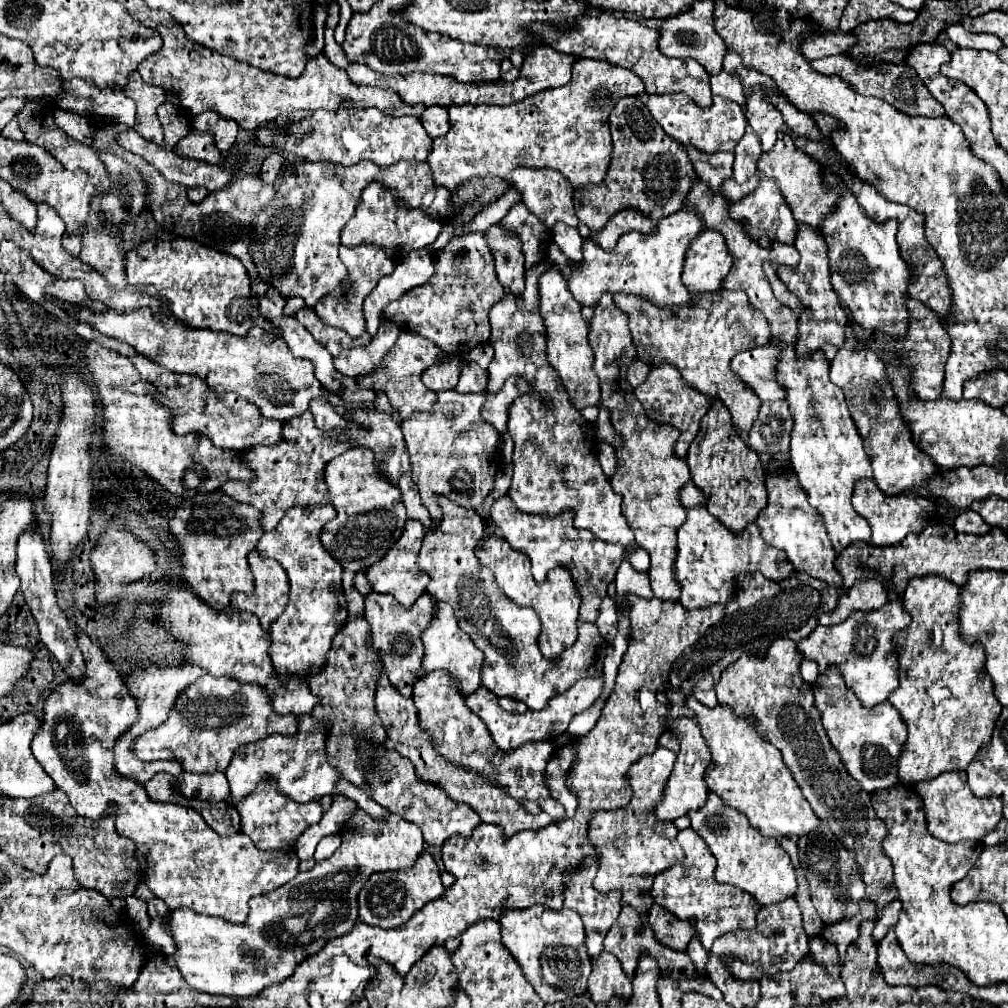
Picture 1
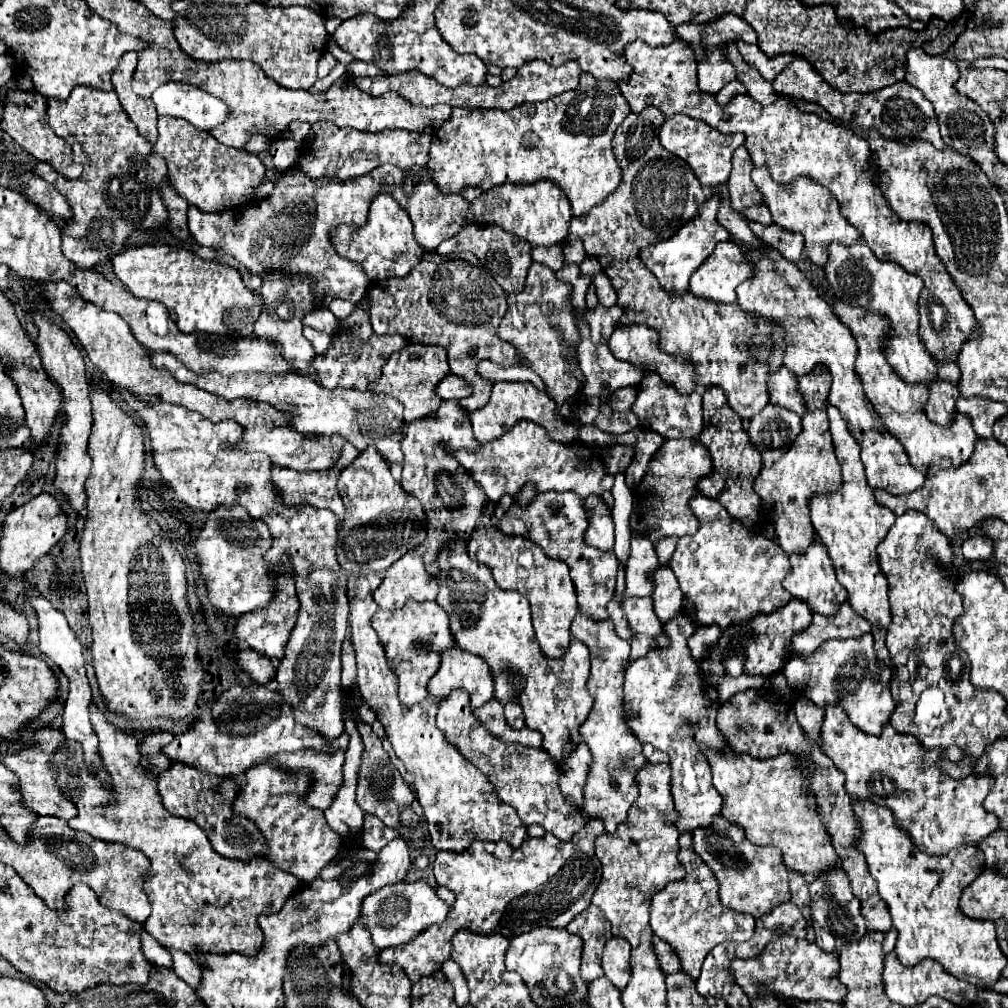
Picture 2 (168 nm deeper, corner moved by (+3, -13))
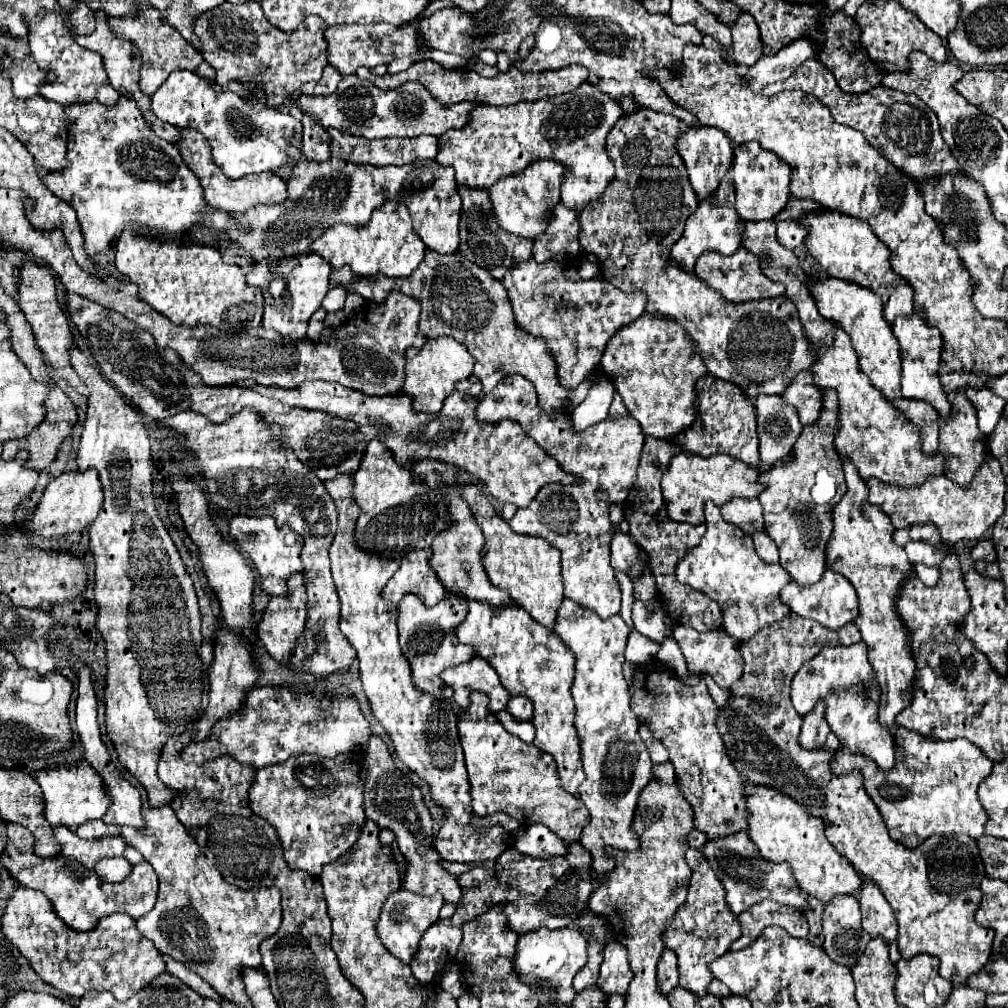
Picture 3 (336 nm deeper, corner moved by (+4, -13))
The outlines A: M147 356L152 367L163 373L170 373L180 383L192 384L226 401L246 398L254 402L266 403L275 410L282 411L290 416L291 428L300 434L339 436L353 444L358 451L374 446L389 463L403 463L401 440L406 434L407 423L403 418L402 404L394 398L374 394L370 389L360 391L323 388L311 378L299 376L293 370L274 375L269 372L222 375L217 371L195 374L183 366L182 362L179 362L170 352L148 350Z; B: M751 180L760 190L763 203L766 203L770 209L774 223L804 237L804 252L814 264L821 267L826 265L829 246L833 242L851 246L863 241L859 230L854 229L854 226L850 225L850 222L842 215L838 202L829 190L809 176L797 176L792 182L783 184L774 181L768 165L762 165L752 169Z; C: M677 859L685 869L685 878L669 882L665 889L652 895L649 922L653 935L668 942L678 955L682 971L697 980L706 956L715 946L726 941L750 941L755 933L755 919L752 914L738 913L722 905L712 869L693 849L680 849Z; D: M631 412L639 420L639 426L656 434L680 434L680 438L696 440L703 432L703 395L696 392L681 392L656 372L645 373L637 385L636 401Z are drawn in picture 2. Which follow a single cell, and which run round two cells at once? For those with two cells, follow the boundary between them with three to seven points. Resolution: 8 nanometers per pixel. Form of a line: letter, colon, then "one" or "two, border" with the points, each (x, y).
A: one
B: one
C: one
D: one

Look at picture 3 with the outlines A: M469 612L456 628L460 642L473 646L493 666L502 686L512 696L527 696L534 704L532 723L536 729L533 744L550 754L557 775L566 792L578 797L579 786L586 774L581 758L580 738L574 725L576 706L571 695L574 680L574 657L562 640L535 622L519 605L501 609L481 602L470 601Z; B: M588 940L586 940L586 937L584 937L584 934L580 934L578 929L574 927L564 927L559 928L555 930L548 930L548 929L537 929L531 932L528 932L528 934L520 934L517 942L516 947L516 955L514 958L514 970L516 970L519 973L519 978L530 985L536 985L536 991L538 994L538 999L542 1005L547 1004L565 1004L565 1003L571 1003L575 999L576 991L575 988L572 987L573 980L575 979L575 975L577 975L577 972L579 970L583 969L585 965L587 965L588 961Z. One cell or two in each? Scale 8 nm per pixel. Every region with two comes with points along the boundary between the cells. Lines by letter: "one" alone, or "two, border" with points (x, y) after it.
A: one
B: one

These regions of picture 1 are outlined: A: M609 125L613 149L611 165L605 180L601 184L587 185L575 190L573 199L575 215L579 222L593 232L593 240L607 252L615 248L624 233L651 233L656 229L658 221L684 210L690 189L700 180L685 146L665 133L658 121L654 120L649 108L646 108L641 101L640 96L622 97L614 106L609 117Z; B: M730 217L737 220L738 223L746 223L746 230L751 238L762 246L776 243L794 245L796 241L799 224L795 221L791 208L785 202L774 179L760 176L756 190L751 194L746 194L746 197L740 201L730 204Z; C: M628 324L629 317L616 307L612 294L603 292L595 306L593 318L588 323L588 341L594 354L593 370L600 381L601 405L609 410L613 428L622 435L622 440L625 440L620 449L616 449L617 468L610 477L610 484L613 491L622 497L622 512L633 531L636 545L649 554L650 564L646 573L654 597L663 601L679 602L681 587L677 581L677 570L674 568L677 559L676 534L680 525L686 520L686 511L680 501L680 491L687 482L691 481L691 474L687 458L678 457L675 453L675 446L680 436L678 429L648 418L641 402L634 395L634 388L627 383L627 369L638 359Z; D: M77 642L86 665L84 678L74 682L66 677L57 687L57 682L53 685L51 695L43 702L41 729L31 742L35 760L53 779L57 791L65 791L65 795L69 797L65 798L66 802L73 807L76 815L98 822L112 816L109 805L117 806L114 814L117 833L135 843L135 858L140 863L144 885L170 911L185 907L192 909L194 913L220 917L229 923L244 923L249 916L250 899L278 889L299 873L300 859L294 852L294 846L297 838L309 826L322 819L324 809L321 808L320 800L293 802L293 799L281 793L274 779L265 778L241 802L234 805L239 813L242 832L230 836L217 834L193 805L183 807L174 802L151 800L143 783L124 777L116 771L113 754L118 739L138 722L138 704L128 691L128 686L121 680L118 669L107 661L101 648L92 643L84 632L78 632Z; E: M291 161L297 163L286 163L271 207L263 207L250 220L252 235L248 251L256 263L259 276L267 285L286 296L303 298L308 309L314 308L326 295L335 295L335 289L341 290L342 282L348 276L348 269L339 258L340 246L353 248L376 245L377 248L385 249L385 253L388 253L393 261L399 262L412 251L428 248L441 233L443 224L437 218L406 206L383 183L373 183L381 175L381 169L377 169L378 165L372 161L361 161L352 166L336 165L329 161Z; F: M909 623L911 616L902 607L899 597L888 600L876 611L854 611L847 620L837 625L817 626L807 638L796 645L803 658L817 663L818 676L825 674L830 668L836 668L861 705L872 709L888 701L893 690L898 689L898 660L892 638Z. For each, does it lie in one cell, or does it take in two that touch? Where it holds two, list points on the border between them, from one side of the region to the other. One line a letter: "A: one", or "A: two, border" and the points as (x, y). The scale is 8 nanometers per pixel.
A: two, border (657, 222), (637, 209), (621, 209), (598, 231), (593, 233)
B: one
C: one
D: two, border (242, 832), (261, 849), (282, 848), (293, 850)
E: two, border (372, 183), (362, 191), (360, 201), (356, 205), (353, 215), (340, 230), (340, 245)
F: one

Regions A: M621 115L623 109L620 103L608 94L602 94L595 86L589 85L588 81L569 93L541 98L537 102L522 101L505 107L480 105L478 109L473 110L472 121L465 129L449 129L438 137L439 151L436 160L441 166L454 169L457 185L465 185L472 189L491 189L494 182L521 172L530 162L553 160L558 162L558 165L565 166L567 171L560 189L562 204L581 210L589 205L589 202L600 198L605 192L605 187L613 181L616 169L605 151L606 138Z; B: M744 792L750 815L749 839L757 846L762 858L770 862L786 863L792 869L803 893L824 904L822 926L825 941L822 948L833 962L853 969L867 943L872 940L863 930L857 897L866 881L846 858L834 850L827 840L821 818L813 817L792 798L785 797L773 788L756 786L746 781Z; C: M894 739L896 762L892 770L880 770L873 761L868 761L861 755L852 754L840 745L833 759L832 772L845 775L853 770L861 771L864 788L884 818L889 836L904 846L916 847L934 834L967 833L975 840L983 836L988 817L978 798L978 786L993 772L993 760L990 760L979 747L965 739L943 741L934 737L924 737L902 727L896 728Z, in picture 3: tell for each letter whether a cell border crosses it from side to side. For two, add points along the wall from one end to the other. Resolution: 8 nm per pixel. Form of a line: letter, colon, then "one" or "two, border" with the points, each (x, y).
A: one
B: two, border (856, 896), (852, 894), (838, 895), (824, 905)
C: one

